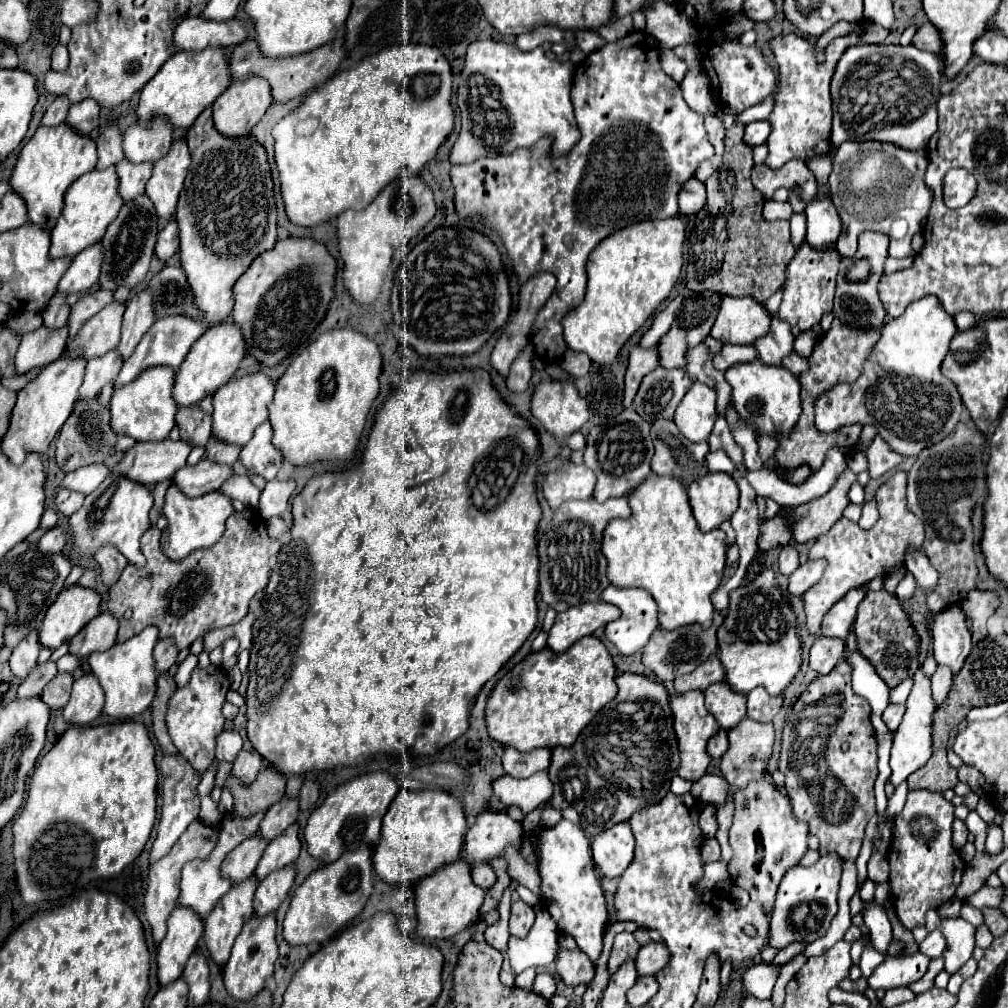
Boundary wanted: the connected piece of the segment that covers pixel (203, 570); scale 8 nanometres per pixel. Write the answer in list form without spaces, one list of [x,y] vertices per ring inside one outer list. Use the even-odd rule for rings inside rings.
[[[245,507],[239,513],[235,511],[227,519],[221,541],[213,547],[193,551],[181,561],[171,561],[161,553],[159,535],[161,531],[157,527],[145,531],[141,537],[141,553],[147,557],[147,565],[127,565],[117,585],[109,589],[109,613],[119,621],[119,643],[131,639],[147,625],[155,625],[159,637],[171,637],[181,651],[209,629],[239,623],[247,615],[253,595],[267,587],[281,549],[281,543],[267,535],[265,521],[253,507]],[[127,609],[133,611],[131,619],[123,617]]]

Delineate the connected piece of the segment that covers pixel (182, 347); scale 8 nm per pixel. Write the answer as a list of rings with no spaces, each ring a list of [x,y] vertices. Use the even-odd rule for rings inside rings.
[[[163,317],[163,319],[157,319],[153,323],[153,327],[145,333],[145,337],[141,339],[141,343],[137,345],[137,349],[133,351],[133,355],[123,363],[117,379],[113,381],[113,387],[121,387],[121,385],[127,385],[131,383],[133,379],[139,377],[139,373],[143,373],[145,369],[149,367],[157,367],[157,365],[165,365],[165,367],[171,367],[171,369],[179,369],[179,365],[183,363],[185,355],[189,353],[191,345],[203,335],[205,331],[205,325],[201,321],[195,321],[195,319],[189,319],[189,317]]]

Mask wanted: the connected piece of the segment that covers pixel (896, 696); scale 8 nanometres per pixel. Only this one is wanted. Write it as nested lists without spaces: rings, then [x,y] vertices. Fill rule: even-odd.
[[[905,679],[897,687],[889,689],[889,703],[905,703],[909,697],[909,691],[913,687],[913,679]]]

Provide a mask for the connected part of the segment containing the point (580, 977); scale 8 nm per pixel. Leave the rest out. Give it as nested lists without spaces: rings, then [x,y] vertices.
[[[561,949],[557,951],[557,959],[555,959],[555,965],[557,965],[557,973],[561,977],[563,983],[569,983],[569,985],[579,985],[579,983],[585,983],[589,985],[591,979],[595,977],[595,967],[593,963],[589,961],[589,957],[579,951],[579,949]]]

